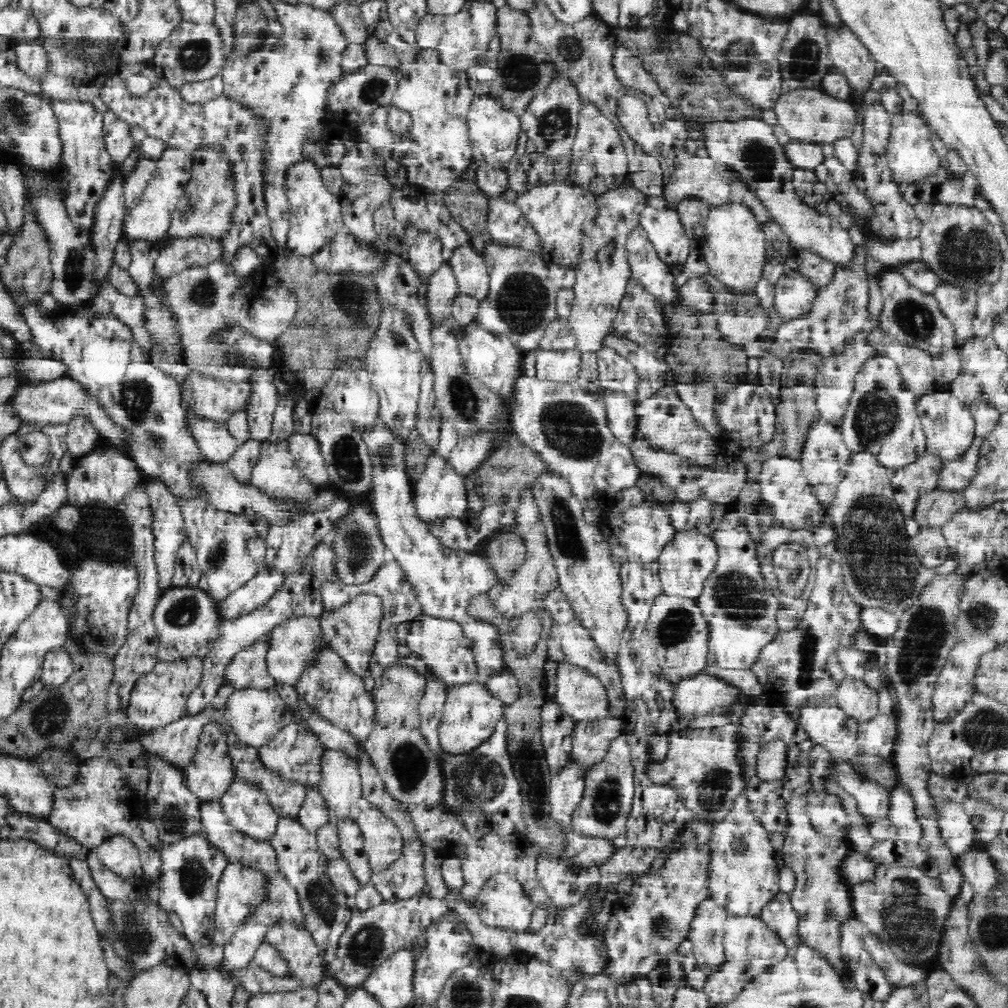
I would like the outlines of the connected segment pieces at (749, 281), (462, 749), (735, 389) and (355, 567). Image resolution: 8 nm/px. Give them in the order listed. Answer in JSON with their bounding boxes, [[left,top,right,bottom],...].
[[701,203,766,296],[439,682,506,754],[714,383,777,449],[334,504,386,585]]

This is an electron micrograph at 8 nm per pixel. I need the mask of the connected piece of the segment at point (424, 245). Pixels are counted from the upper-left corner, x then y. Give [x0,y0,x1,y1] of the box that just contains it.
[406,232,446,277]

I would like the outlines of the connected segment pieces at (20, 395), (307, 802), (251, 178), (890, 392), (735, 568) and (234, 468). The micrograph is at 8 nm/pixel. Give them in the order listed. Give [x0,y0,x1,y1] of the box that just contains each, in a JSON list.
[[8,376,127,448],[296,785,333,834],[99,75,283,265],[838,354,926,471],[696,502,781,668],[224,439,262,484]]

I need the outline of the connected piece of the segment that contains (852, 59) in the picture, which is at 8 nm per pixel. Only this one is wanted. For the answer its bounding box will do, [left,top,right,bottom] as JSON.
[826,25,876,106]

